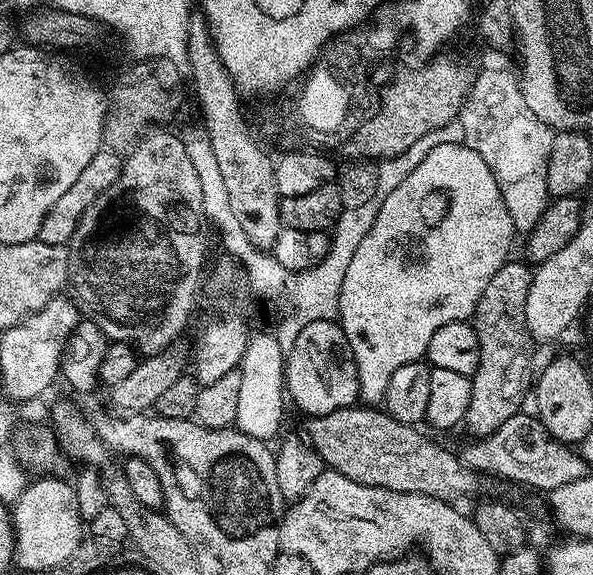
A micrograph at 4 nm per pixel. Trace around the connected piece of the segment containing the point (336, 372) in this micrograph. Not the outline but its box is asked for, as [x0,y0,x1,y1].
[285,319,361,417]

